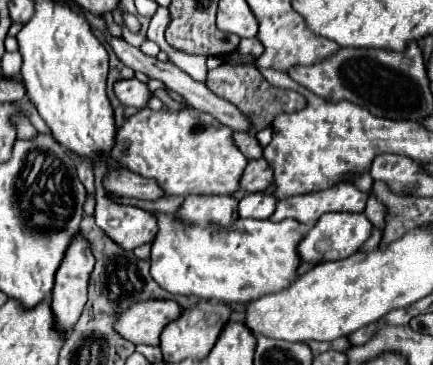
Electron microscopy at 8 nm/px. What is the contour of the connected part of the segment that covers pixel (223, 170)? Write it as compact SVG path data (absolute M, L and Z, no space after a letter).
M164 108L138 110L118 130L112 158L136 174L156 178L168 196L234 194L242 190L240 176L248 164L248 158L234 144L232 128L194 108L180 112Z

